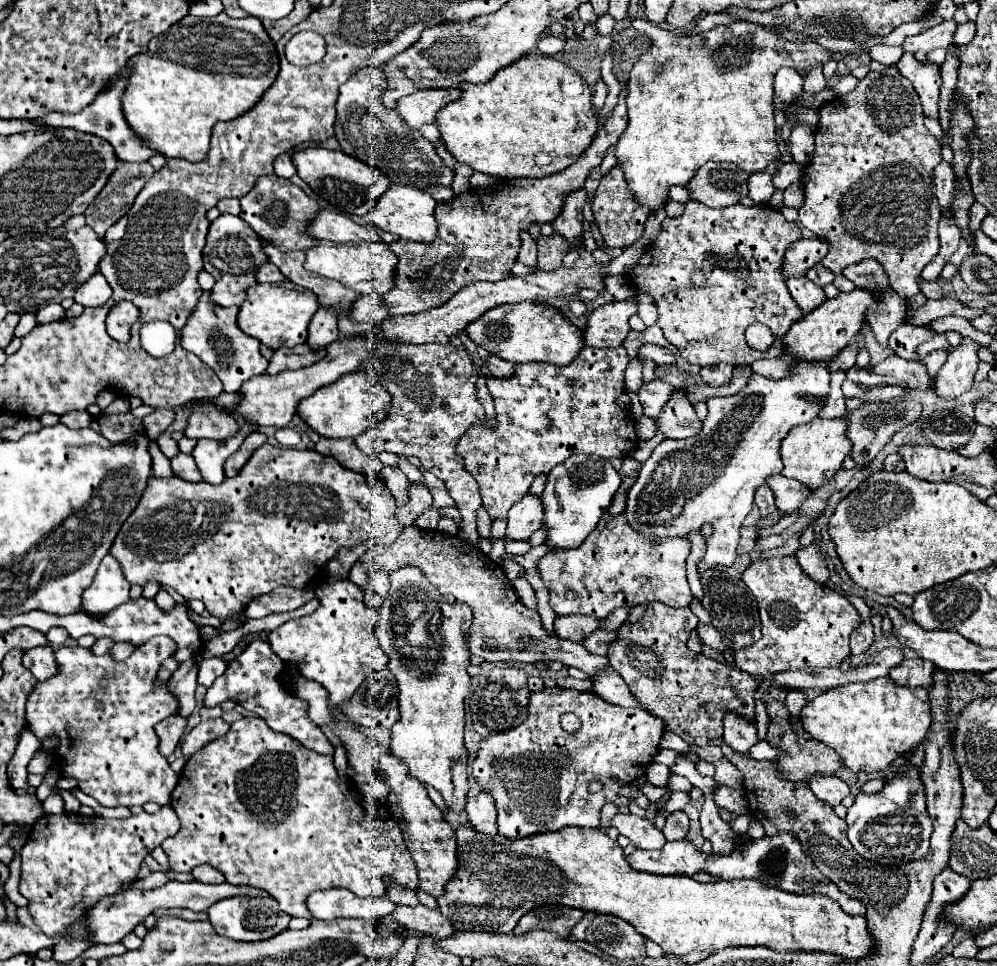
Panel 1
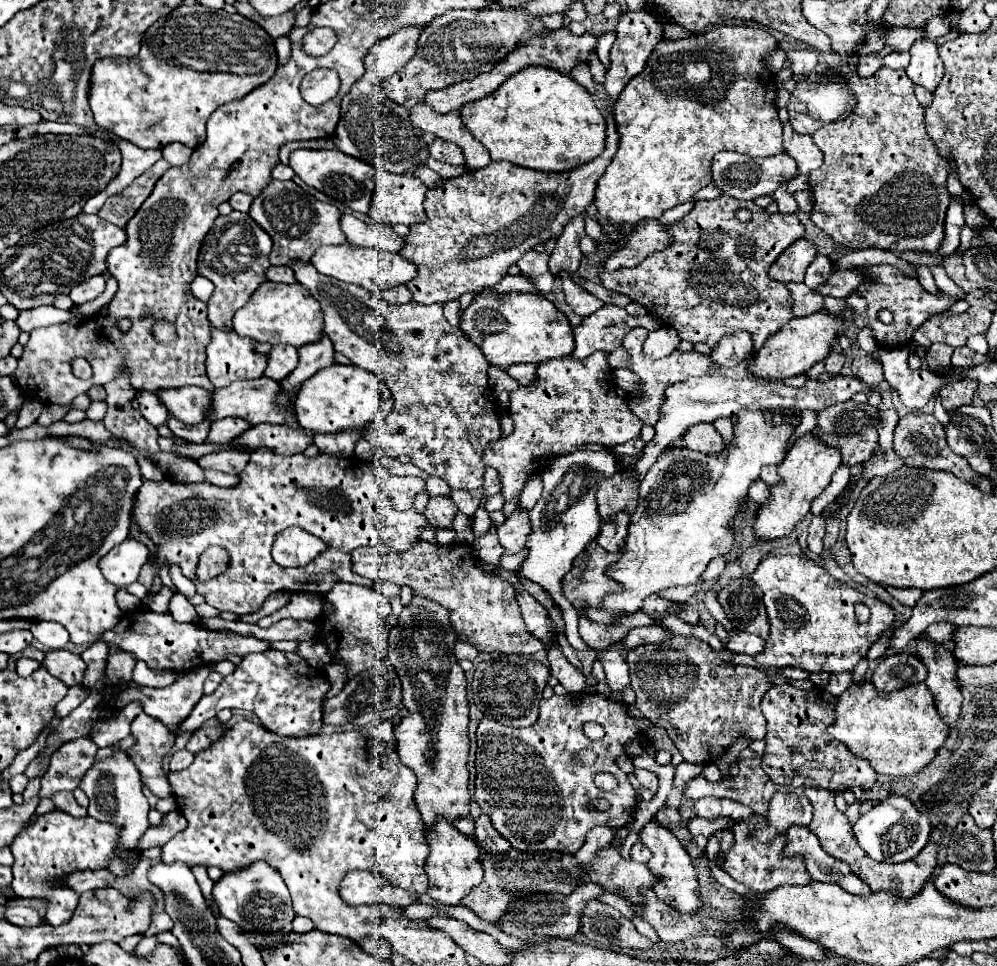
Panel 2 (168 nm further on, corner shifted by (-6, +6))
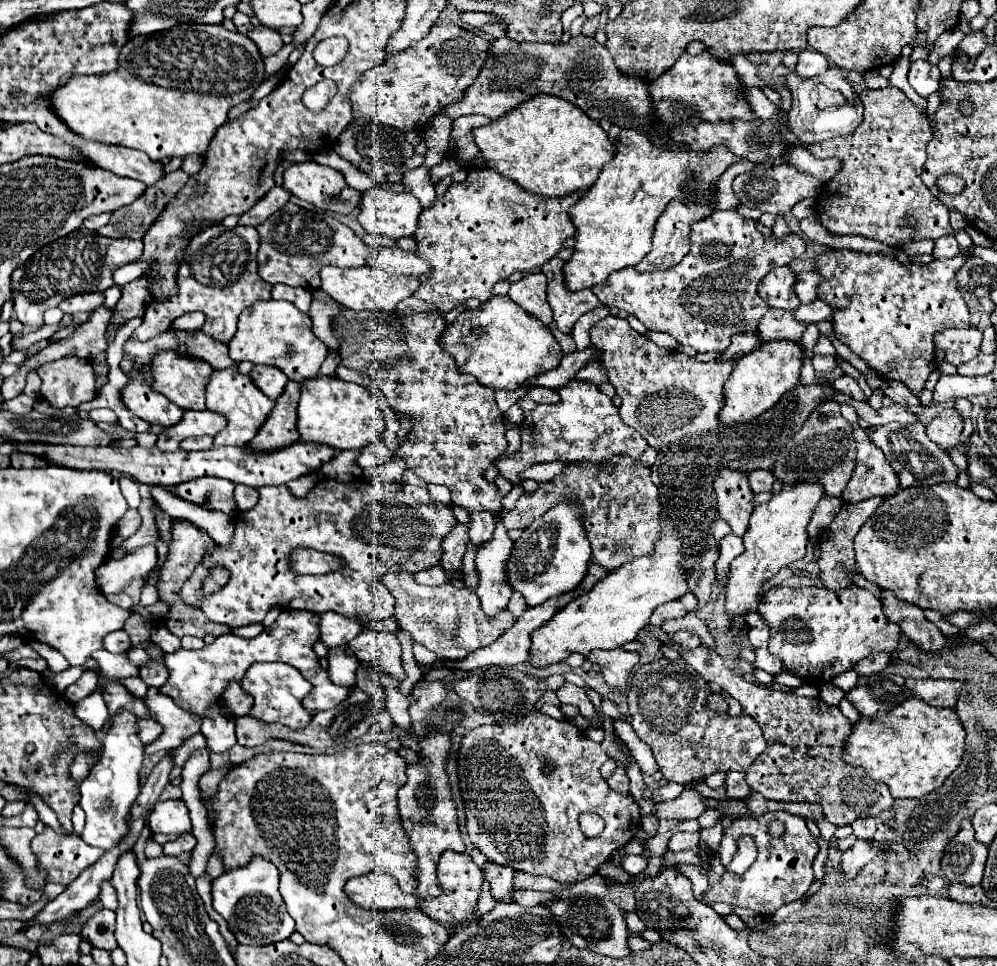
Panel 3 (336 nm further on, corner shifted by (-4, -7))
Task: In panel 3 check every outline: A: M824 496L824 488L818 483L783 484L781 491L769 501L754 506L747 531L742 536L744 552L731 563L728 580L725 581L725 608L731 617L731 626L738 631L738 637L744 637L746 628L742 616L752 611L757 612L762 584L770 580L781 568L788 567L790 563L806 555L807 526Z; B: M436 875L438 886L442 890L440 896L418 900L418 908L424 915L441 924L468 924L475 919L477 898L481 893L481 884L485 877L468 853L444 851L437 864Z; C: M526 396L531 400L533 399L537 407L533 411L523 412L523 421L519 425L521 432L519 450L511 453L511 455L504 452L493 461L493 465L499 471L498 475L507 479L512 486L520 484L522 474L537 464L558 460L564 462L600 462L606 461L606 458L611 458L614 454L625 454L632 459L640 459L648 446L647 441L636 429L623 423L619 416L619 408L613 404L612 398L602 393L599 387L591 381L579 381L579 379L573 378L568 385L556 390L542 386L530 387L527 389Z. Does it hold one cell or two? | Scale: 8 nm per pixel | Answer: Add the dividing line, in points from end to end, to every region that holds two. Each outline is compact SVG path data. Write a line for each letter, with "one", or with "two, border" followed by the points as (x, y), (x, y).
A: one
B: one
C: two, border (556, 390), (555, 392), (559, 397), (558, 401), (537, 404)

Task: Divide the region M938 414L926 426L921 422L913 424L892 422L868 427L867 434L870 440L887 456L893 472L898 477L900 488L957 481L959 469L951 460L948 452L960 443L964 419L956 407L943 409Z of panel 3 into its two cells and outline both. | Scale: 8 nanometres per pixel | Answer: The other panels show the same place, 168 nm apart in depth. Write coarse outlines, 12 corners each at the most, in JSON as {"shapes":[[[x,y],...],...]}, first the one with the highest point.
{"shapes":[[[943,409],[926,425],[929,440],[949,452],[960,443],[964,419]],[[923,423],[870,426],[900,488],[957,481]]]}

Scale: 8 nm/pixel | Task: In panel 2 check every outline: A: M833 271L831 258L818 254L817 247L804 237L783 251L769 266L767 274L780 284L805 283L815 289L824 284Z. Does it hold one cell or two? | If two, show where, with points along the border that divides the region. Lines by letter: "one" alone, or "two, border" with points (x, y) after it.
A: two, border (818, 254), (808, 265), (803, 279), (804, 282)

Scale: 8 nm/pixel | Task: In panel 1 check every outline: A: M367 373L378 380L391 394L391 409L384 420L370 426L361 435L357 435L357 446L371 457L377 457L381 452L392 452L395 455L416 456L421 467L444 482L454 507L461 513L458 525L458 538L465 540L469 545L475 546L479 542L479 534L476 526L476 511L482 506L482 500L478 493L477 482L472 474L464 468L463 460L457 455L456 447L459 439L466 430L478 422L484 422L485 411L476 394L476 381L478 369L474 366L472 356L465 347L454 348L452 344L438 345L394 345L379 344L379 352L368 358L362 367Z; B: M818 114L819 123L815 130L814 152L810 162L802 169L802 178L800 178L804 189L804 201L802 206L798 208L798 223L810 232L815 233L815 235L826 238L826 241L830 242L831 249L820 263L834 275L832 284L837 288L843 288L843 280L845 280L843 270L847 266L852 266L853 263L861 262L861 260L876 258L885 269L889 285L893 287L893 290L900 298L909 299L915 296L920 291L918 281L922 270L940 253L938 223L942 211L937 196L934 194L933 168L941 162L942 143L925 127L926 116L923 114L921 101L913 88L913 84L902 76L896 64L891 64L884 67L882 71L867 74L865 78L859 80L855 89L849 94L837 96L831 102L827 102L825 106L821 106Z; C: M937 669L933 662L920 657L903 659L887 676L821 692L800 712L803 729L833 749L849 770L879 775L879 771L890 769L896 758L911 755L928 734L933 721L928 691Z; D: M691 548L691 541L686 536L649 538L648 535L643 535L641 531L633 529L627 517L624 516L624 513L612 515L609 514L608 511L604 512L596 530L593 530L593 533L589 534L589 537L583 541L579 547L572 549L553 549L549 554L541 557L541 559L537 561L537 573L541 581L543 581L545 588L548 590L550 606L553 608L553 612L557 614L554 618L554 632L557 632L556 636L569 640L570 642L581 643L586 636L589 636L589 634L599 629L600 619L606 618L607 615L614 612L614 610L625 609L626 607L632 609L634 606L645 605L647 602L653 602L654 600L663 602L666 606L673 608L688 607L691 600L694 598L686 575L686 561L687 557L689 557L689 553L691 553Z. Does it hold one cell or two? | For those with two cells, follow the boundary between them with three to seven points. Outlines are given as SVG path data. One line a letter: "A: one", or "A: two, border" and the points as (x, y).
A: one
B: one
C: two, border (888, 675), (900, 685), (920, 686), (928, 690)
D: two, border (557, 616), (581, 613), (599, 619)

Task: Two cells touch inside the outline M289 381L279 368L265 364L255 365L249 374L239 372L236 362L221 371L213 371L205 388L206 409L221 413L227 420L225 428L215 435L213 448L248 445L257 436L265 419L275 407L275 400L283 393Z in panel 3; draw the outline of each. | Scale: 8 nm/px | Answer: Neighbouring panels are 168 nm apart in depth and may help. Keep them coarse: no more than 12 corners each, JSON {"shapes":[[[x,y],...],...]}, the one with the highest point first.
{"shapes":[[[238,363],[213,371],[206,409],[226,416],[213,448],[248,445],[275,401]],[[257,364],[248,375],[272,401],[290,381],[279,368]]]}

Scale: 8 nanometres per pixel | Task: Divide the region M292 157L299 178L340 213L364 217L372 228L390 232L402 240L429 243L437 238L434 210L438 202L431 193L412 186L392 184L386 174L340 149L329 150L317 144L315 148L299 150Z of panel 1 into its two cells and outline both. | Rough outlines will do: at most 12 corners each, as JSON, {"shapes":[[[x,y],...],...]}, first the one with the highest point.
{"shapes":[[[340,149],[299,150],[299,178],[346,215],[364,217],[392,186]],[[392,184],[364,218],[402,240],[437,238],[431,193]]]}

